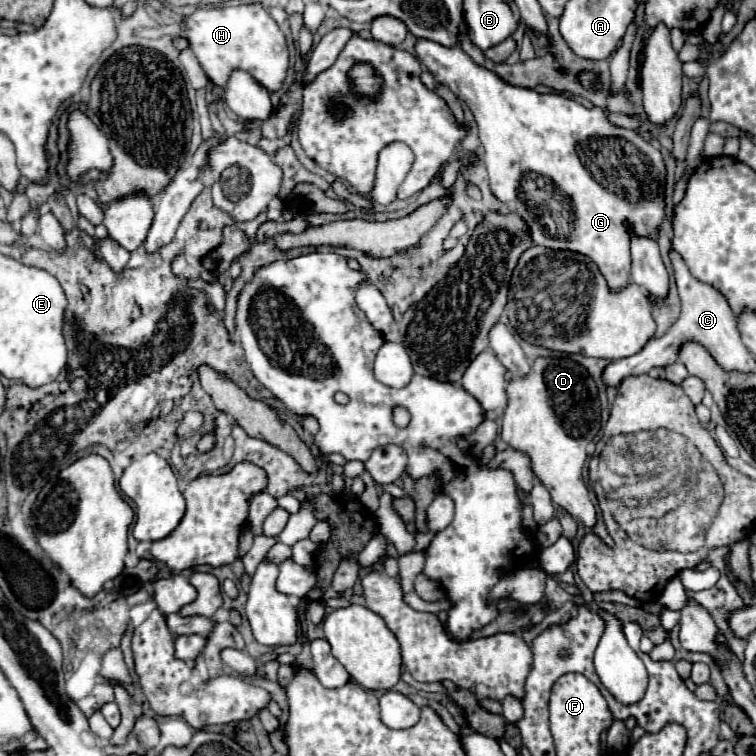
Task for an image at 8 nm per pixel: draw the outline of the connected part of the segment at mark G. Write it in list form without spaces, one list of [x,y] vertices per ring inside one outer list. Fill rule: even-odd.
[[[416,40],[416,58],[420,64],[436,78],[438,84],[448,86],[460,100],[468,104],[482,140],[482,162],[490,176],[492,194],[504,202],[510,212],[516,212],[530,228],[532,242],[552,250],[570,250],[588,256],[598,270],[604,274],[610,292],[620,292],[630,280],[630,232],[636,236],[646,236],[658,240],[660,224],[666,218],[664,210],[664,190],[648,188],[644,190],[644,176],[632,168],[644,164],[646,172],[652,166],[658,172],[658,180],[666,182],[666,166],[660,150],[650,142],[642,140],[634,130],[614,126],[602,108],[584,108],[572,98],[562,94],[536,94],[534,90],[516,88],[502,82],[494,72],[476,66],[462,48],[446,48],[438,42]]]

